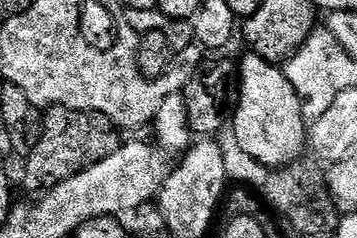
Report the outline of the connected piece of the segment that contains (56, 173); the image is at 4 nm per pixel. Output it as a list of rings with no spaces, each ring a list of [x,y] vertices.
[[[50,106],[43,111],[44,127],[40,142],[23,159],[24,186],[28,190],[43,191],[60,182],[70,180],[83,170],[106,160],[122,145],[122,134],[105,114],[95,114],[90,110],[75,110],[65,106]]]

